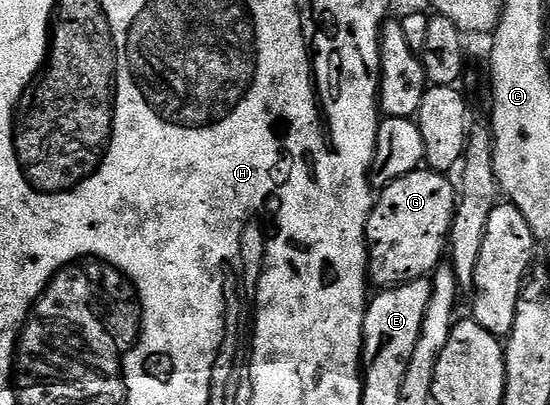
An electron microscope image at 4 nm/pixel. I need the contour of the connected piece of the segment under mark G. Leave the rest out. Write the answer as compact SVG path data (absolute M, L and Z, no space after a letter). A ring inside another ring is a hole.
M418 169L391 181L380 188L373 211L369 214L365 230L365 244L369 246L369 282L378 288L398 287L416 279L432 276L442 264L449 245L449 230L457 208L458 188L448 174L428 169Z

